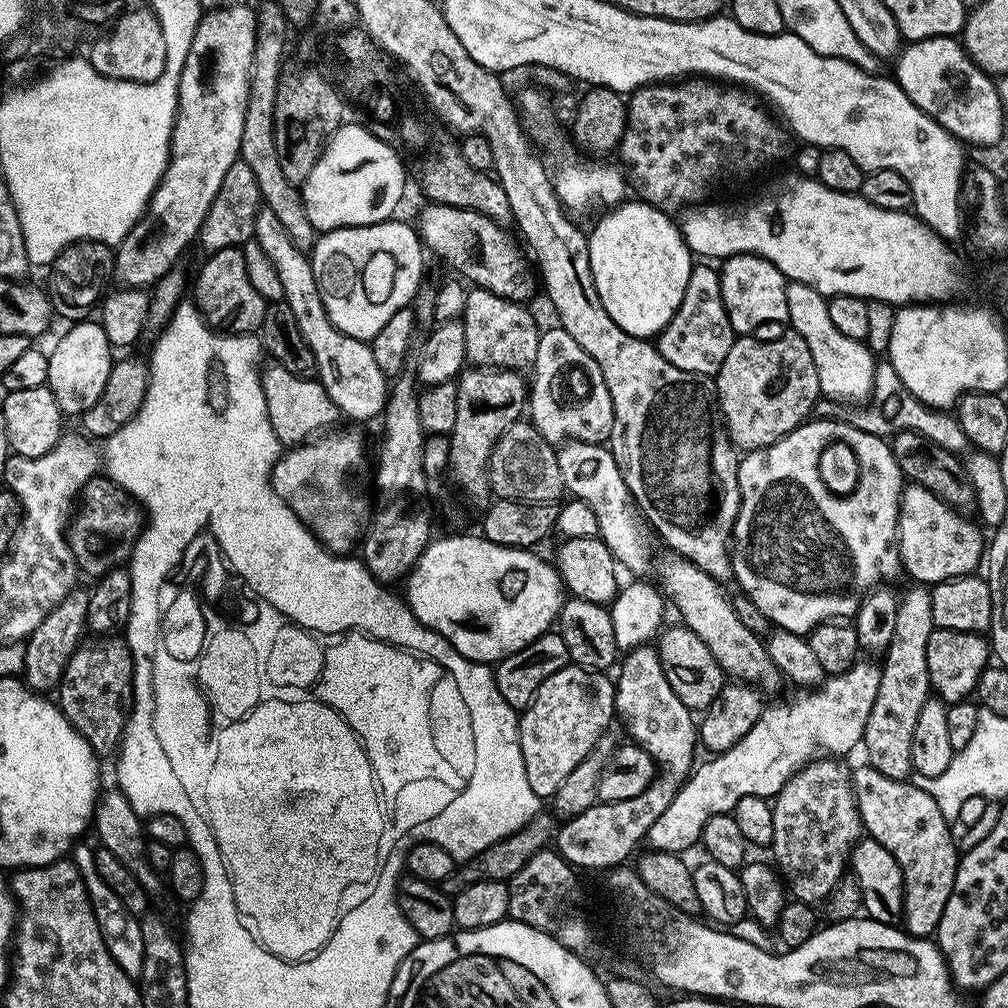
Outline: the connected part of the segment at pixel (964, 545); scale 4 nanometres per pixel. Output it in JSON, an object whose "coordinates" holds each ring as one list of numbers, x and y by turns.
{"coordinates":[[909,483,900,495,900,521,896,543,900,545,900,563,905,573,913,576,913,581,924,586,941,584,959,576,971,576,981,567,986,556,986,536,976,529,977,521,970,520,965,513,958,512,951,505,935,496,930,490,921,485]]}

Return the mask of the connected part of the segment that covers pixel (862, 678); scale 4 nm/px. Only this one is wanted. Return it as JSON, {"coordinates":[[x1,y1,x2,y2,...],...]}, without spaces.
{"coordinates":[[857,659,856,663,846,672,839,672,836,676,828,676,819,685,818,690,800,690,792,700,792,705,776,704,765,707,754,726,751,726,745,736,736,745,725,752,713,755,712,760,705,764,697,763,690,775,685,779,684,785,678,790,674,802,662,810,658,822,650,826,646,837,646,844,653,852,687,853,687,848,692,848,701,843,706,822,712,816,722,816,731,813,738,801,747,796,763,796,775,798,786,786,786,782,795,772,805,768,821,754,832,758,847,757,847,752,861,747,866,718,870,718,870,710,874,706,874,697,878,695,878,682,880,681,880,664]]}

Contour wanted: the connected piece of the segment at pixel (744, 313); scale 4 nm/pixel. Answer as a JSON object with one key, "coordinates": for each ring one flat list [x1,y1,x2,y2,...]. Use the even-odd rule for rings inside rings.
{"coordinates":[[729,256,719,265,720,285,722,286,722,302,726,306,726,314,730,318,730,326,738,334,752,334,763,324,784,324,788,319,786,306,786,290,789,281,768,260,760,256]]}

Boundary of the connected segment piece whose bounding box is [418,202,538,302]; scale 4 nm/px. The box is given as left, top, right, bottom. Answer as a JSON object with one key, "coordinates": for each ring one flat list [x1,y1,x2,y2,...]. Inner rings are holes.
{"coordinates":[[431,202,423,206,425,208,420,212,418,235,425,249,431,255,433,252,434,255,441,256,454,271,461,272,456,274,463,277,469,285,485,288,507,300,521,302,528,302,536,288,538,292,538,280,530,267,529,257,522,251,517,237,512,237,505,225,495,224,490,218,469,208,455,208]]}

